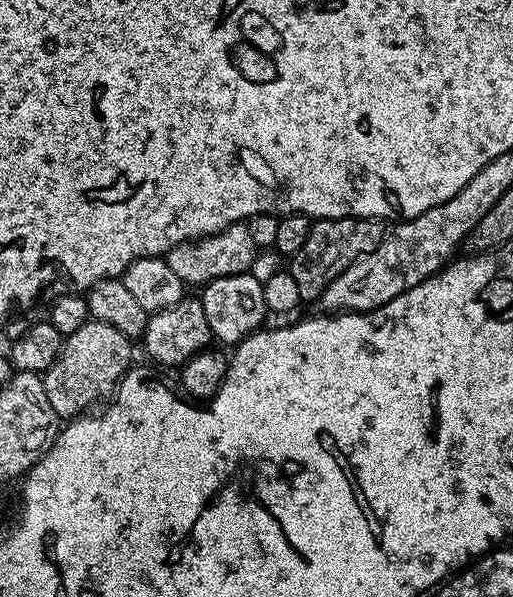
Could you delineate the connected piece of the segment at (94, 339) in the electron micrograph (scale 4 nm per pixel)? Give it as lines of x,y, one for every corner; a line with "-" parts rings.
87,320
73,334
64,339
61,354
49,369
44,371
43,381
51,408
63,420
72,420
92,411
100,398
108,399
117,389
121,377
130,369
131,339
106,321

